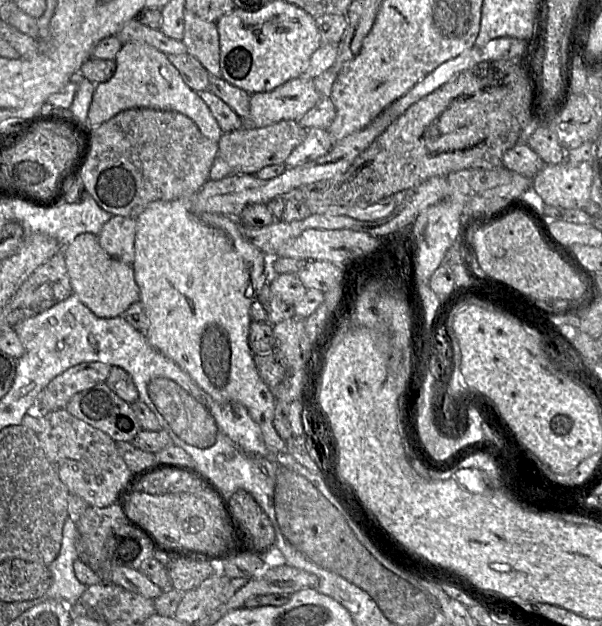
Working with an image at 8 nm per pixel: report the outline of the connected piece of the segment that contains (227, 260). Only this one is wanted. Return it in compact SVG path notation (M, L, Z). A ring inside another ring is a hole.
M194 197L178 198L170 201L157 200L151 202L136 218L135 259L132 267L136 283L140 288L140 301L142 302L150 320L149 328L145 333L148 343L153 348L157 349L163 355L178 364L206 393L208 393L217 402L240 403L244 405L251 418L259 425L267 447L271 451L286 452L286 440L279 436L273 424L276 398L273 395L272 390L260 377L254 363L254 354L249 346L249 329L252 322L250 307L257 299L263 285L269 282L269 263L270 258L242 236L240 232L240 223L236 218L201 211L197 209L196 198Z

